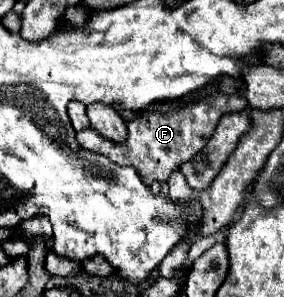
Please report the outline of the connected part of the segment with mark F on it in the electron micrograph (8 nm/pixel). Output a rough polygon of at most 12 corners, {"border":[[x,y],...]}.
{"border":[[240,94],[152,102],[126,122],[124,144],[94,128],[84,150],[136,168],[146,186],[166,184],[192,160]]}

